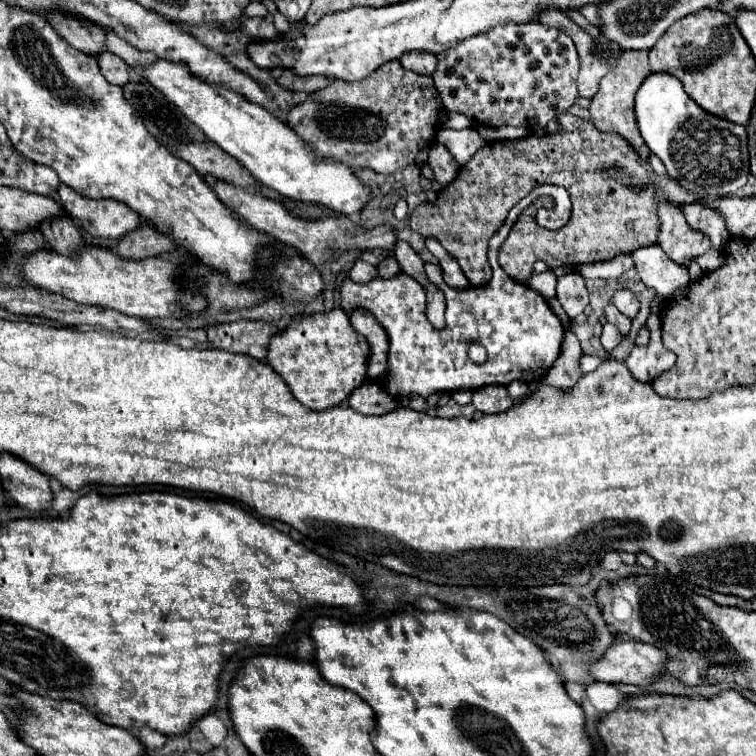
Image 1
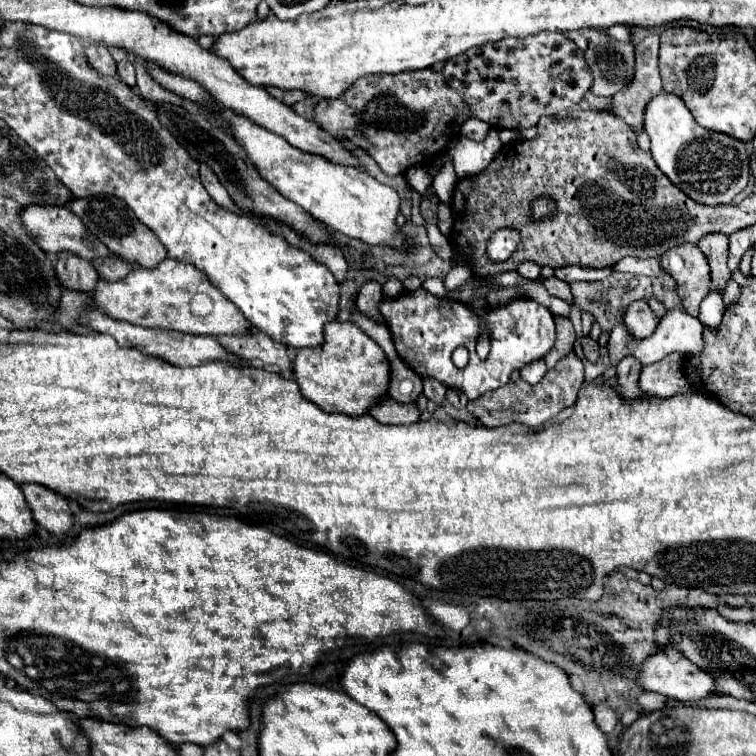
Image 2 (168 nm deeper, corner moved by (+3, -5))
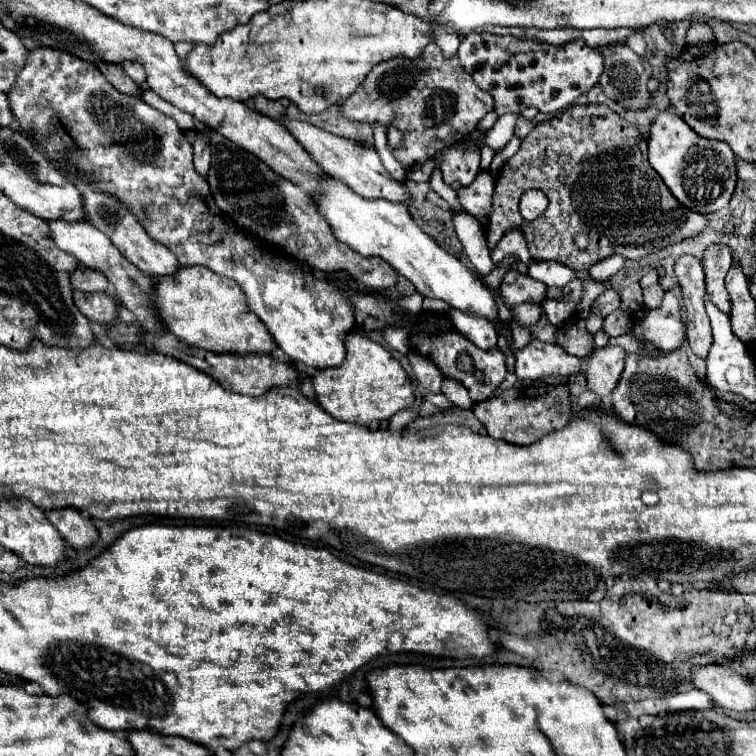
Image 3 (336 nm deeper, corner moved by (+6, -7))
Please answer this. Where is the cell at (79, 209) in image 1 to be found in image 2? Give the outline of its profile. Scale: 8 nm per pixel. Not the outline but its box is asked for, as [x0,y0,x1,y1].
[70,196,166,268]

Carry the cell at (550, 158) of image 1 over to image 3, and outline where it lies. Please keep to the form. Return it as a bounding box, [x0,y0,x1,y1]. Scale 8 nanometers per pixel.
[483,104,709,270]

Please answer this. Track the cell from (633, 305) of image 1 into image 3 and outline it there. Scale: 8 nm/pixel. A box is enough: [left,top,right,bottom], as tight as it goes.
[633,292,685,350]

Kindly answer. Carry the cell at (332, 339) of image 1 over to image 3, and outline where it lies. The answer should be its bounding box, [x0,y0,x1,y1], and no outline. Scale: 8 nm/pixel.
[311,332,413,426]

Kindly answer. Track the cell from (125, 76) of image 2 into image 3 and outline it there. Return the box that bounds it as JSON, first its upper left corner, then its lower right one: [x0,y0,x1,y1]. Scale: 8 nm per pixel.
[123,62,145,86]

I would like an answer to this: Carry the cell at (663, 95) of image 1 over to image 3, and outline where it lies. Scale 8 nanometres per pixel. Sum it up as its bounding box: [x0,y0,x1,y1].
[647,108,737,214]

